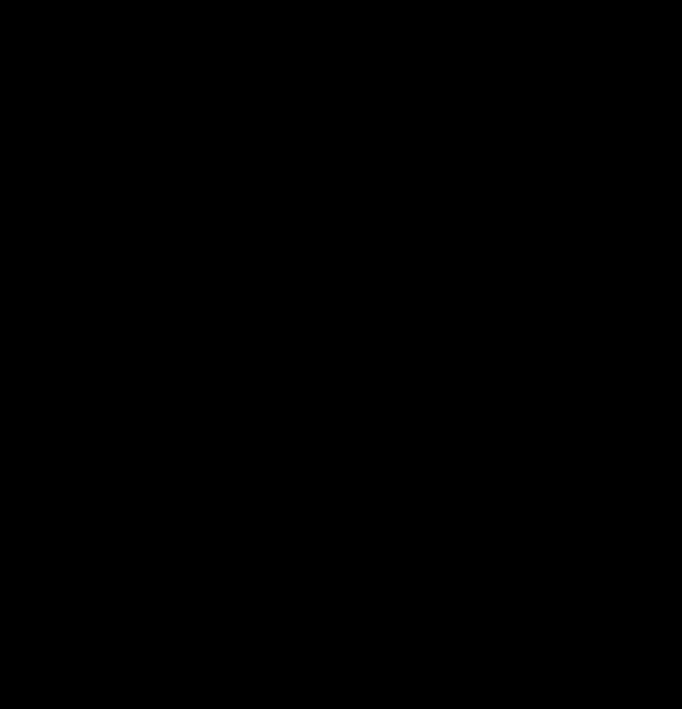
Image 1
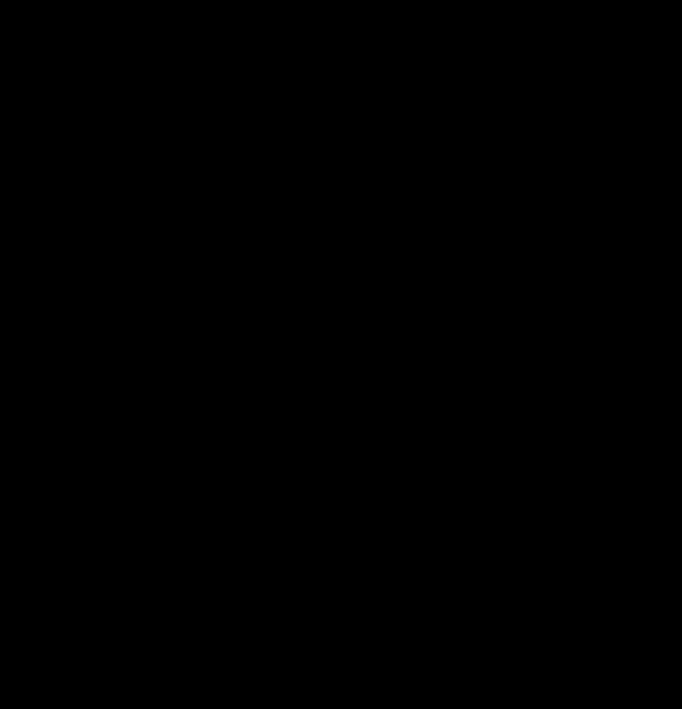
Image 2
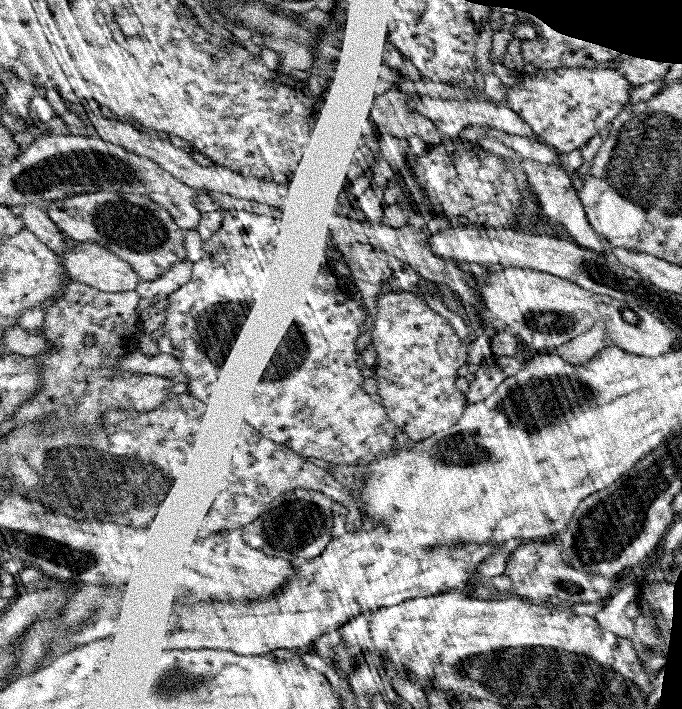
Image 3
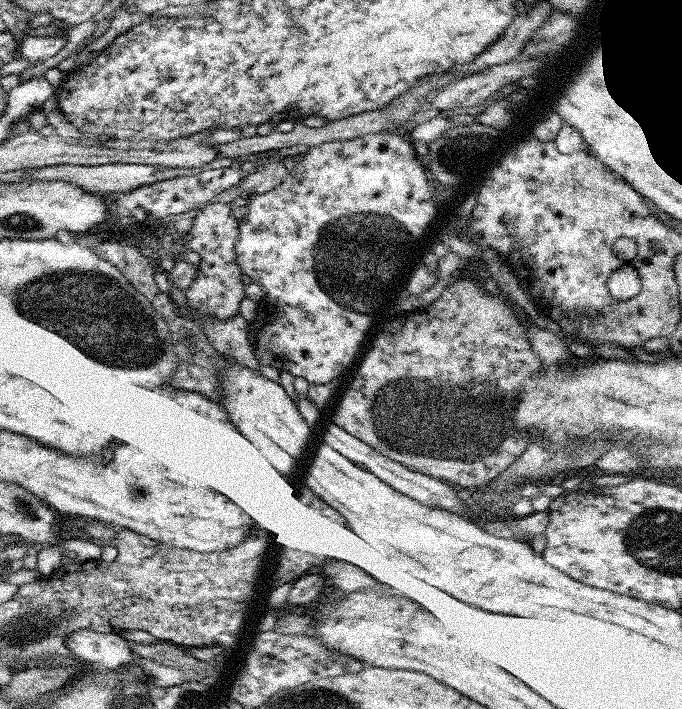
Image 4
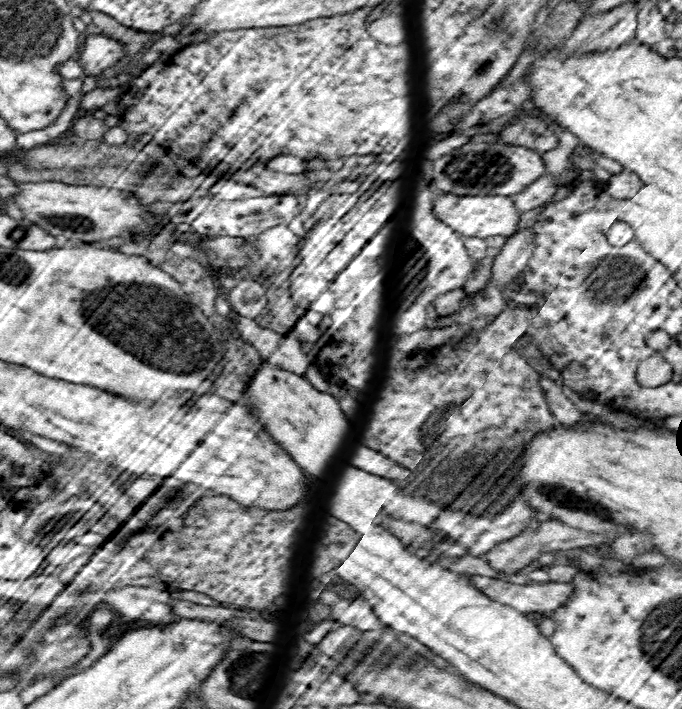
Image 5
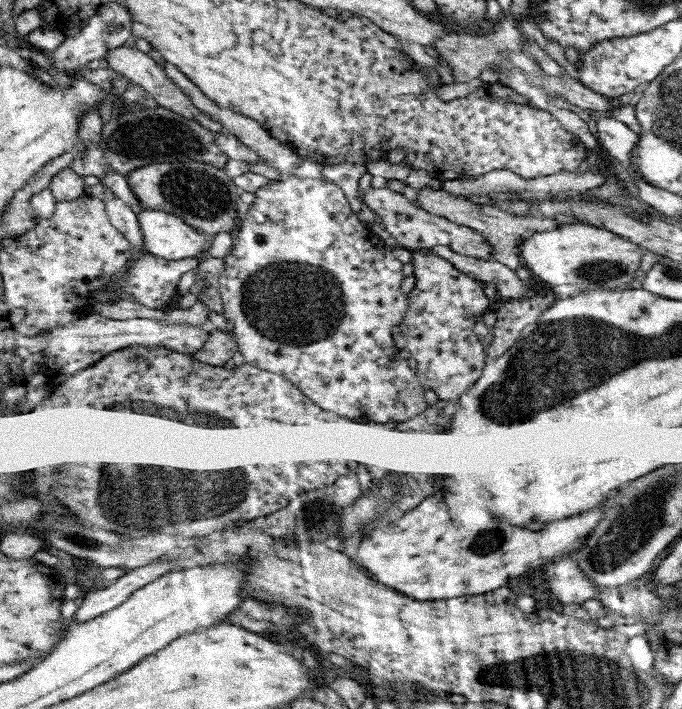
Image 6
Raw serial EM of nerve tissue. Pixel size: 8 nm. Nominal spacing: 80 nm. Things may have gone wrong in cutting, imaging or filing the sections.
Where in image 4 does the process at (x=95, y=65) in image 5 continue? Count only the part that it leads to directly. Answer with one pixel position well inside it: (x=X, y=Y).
(x=33, y=48)

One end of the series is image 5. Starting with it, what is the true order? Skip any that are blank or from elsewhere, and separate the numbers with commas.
5, 4, 6, 3

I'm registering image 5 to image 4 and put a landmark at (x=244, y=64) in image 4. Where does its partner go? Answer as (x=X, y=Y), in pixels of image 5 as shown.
(x=325, y=90)

